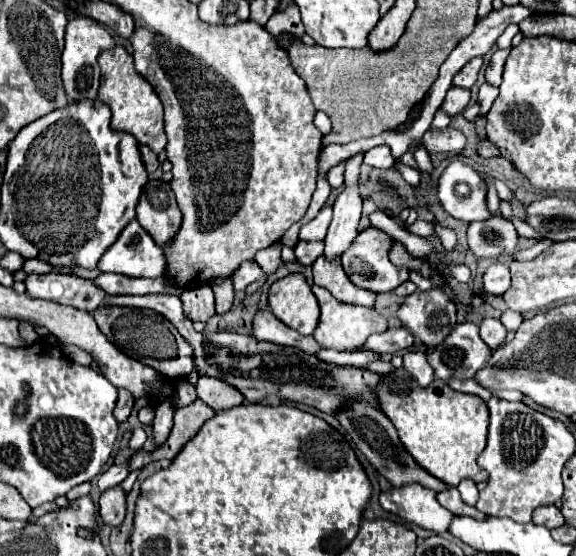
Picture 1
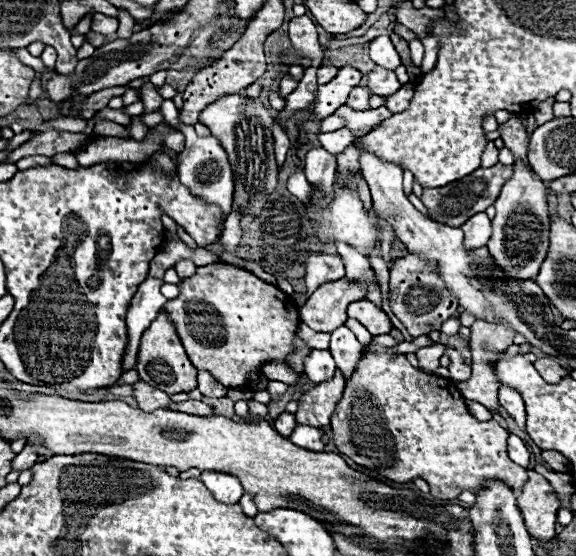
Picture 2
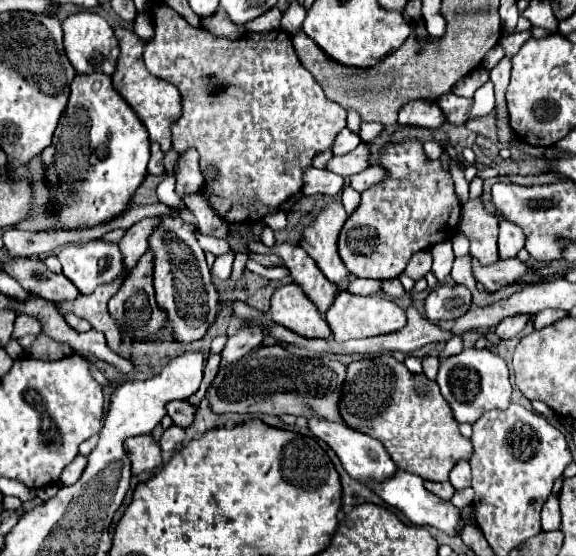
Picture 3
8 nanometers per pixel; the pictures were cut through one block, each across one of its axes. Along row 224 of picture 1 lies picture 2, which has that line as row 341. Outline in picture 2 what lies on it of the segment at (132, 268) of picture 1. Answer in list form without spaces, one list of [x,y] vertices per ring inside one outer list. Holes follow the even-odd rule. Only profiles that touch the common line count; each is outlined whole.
[[[146,278],[144,284],[140,284],[138,292],[134,294],[128,312],[126,312],[126,328],[128,328],[128,346],[122,358],[122,370],[134,370],[138,362],[138,352],[140,352],[140,340],[142,332],[152,324],[152,320],[158,316],[162,310],[166,298],[160,294],[160,286],[164,280],[156,278]]]

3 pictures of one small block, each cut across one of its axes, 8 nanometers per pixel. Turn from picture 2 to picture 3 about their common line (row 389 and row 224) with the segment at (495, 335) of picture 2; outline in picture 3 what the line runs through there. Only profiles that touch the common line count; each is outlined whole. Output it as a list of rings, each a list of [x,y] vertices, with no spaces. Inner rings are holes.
[[[480,198],[468,200],[462,206],[458,228],[470,242],[472,258],[480,264],[492,264],[498,260],[498,218],[482,208]]]

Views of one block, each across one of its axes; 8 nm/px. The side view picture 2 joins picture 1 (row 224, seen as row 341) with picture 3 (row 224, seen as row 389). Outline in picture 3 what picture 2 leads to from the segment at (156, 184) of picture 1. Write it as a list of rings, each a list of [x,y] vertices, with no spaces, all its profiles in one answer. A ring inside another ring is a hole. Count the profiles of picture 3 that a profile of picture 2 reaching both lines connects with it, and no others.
[[[170,208],[170,214],[158,216],[158,226],[148,238],[148,248],[154,254],[154,288],[158,304],[168,312],[168,322],[176,340],[194,342],[202,338],[208,326],[214,322],[220,302],[210,278],[210,268],[204,260],[204,250],[196,238],[196,226],[182,218],[178,208]]]

